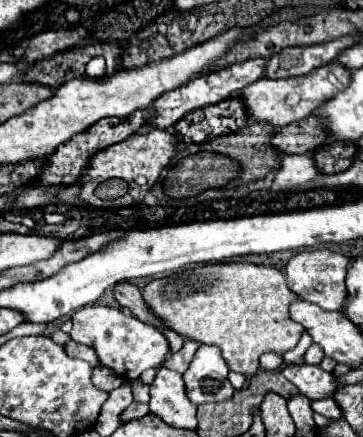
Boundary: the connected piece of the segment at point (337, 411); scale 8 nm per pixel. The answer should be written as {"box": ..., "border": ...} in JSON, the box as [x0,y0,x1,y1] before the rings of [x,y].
{"box":[311,397,343,419],"border":[[[331,397],[321,399],[321,401],[313,401],[313,403],[311,403],[311,407],[313,407],[313,411],[315,411],[315,413],[321,413],[321,415],[323,415],[323,417],[327,417],[327,419],[341,419],[341,417],[343,417],[341,407],[339,407],[339,405],[337,405],[337,401],[335,401],[335,399],[331,399]]]}

